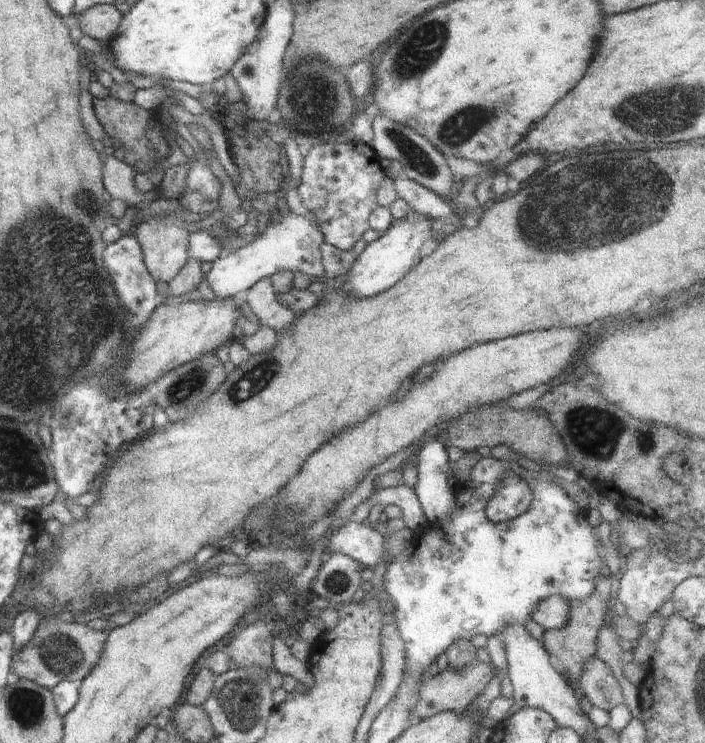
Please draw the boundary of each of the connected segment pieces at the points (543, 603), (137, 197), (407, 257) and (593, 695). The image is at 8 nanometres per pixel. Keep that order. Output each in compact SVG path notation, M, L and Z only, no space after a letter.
M554 594L538 602L534 612L530 614L529 621L540 624L545 631L552 630L564 626L568 622L568 614L570 614L569 603L558 594Z
M107 156L104 160L103 177L101 178L107 199L122 200L133 206L148 204L159 199L160 194L157 189L143 193L136 188L134 185L136 174L134 166L116 160L114 156Z
M418 214L417 219L402 218L374 242L367 244L366 248L358 254L354 266L347 272L348 280L343 289L352 292L358 298L376 296L394 284L400 282L418 262L431 251L435 242L432 240L432 219Z
M596 655L586 660L578 688L590 706L598 706L608 712L625 702L620 684L612 675L609 664Z

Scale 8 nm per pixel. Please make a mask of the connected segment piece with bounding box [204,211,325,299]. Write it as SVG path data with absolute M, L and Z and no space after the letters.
M296 212L279 215L270 219L268 228L260 233L254 242L244 243L234 252L221 252L221 255L213 262L209 273L204 279L210 286L210 290L218 298L239 298L244 296L262 278L270 278L276 272L289 270L302 272L306 276L325 276L322 264L321 244L325 241L316 218L300 216Z

